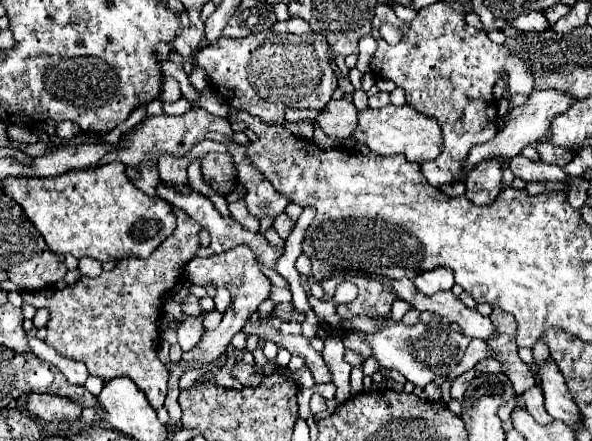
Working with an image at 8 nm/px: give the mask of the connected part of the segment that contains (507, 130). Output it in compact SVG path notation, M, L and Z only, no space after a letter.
M534 90L524 106L512 108L512 110L508 112L506 126L504 126L492 140L488 140L488 142L484 142L484 144L478 144L478 146L474 146L474 148L470 150L468 158L464 160L464 174L468 174L472 168L476 168L476 166L478 166L480 162L484 162L484 160L496 158L496 160L508 162L510 158L518 156L524 146L540 142L540 140L548 134L548 128L550 128L552 120L554 120L558 114L562 114L564 110L568 110L568 106L570 106L572 102L574 102L574 100L572 100L570 96L566 96L566 94L558 92L558 90L542 90L542 92Z

